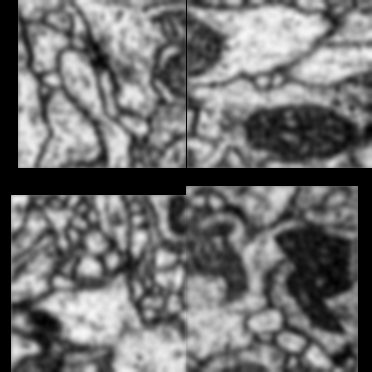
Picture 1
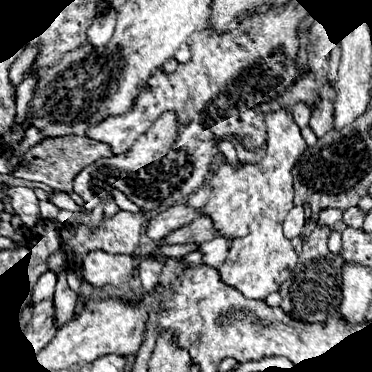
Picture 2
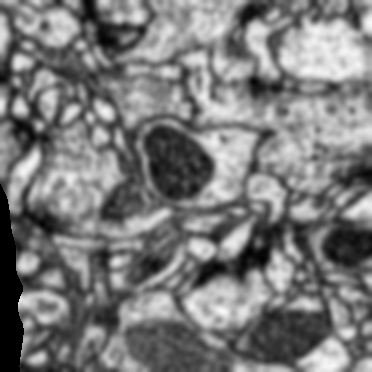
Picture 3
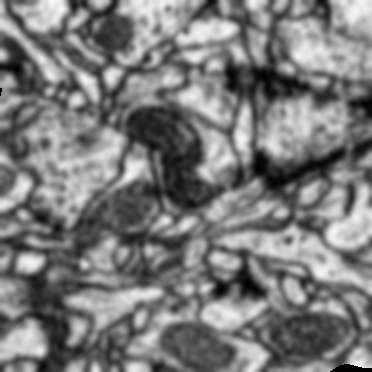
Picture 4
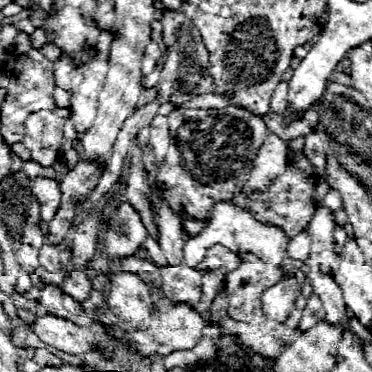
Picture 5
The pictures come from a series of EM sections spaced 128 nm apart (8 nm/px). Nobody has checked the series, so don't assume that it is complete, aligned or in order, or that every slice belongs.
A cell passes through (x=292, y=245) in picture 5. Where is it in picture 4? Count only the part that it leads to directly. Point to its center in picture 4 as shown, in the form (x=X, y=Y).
(x=213, y=29)

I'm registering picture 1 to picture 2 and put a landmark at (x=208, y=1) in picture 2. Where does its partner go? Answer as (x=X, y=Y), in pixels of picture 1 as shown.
(x=348, y=44)

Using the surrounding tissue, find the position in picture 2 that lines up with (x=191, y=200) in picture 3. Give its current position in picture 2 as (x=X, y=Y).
(x=188, y=192)

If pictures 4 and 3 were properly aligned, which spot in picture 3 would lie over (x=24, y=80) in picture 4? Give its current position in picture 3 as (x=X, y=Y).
(x=56, y=89)

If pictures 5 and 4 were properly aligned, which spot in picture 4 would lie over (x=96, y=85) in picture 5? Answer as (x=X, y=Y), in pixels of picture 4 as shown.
(x=160, y=290)

